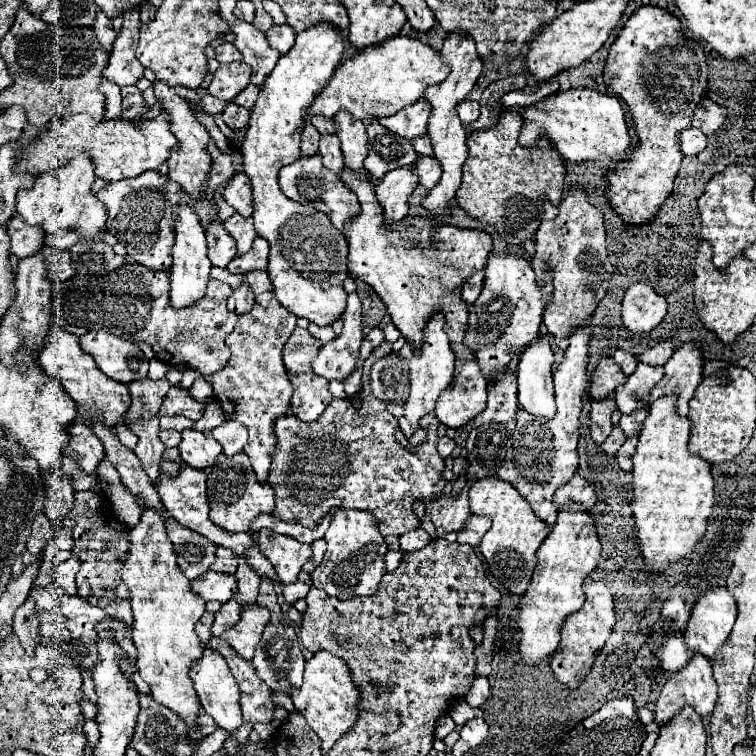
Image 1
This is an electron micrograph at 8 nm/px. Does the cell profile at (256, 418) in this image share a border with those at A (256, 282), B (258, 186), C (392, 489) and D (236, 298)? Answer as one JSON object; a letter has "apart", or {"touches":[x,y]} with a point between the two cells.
{"A":{"touches":[264,292]},"B":{"touches":[283,305]},"C":{"touches":[275,443]},"D":{"touches":[251,309]}}

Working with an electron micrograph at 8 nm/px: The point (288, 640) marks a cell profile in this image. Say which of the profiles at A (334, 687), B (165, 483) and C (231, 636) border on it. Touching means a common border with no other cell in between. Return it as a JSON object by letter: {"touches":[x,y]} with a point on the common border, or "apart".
{"A":{"touches":[302,682]},"B":{"touches":[268,579]},"C":{"touches":[263,629]}}

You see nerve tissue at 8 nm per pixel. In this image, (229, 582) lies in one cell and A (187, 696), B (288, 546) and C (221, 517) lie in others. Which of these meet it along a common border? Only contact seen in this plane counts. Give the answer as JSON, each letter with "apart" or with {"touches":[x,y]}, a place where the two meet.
{"A":{"touches":[196,592]},"B":"apart","C":"apart"}

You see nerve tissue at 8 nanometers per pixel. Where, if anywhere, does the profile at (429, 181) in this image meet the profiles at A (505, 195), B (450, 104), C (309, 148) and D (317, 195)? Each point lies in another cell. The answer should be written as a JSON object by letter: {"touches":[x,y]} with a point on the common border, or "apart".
{"A":"apart","B":{"touches":[441,171]},"C":"apart","D":"apart"}

